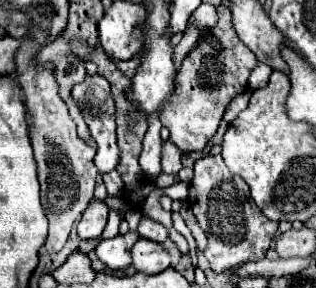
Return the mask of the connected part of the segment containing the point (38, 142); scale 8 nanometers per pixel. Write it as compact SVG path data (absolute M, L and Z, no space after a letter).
M26 41L16 55L16 65L20 73L20 87L26 97L26 107L32 117L30 121L30 139L34 147L34 159L38 163L38 181L42 187L42 207L50 223L48 239L44 249L48 253L56 253L64 247L72 225L84 213L86 205L90 205L94 197L94 183L98 169L94 165L94 149L78 137L76 123L68 115L66 103L58 97L58 85L54 81L54 73L50 69L42 69L34 63L36 43Z

